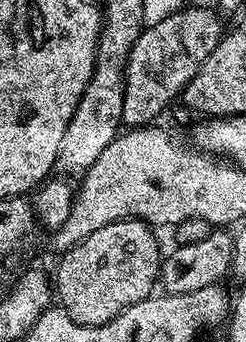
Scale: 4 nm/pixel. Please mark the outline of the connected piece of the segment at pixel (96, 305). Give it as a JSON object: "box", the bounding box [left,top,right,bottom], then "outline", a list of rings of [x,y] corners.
{"box":[54,218,162,326],"outline":[[[125,218],[123,221],[112,221],[110,224],[99,228],[98,231],[92,232],[90,236],[80,241],[79,244],[69,249],[68,252],[59,258],[60,263],[56,271],[56,277],[54,273],[54,289],[59,306],[66,310],[67,314],[70,315],[70,319],[74,320],[74,323],[78,323],[80,326],[101,326],[102,323],[109,322],[110,319],[117,317],[126,307],[133,306],[134,303],[144,301],[145,298],[151,296],[153,292],[152,287],[156,285],[159,276],[159,267],[162,263],[162,253],[158,251],[158,245],[153,233],[155,232],[151,229],[151,226],[139,218]]]}

